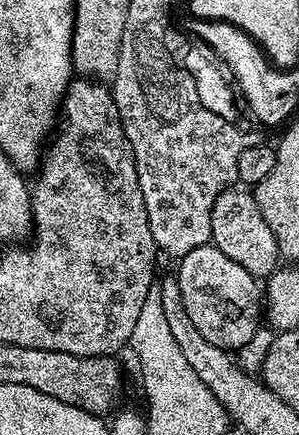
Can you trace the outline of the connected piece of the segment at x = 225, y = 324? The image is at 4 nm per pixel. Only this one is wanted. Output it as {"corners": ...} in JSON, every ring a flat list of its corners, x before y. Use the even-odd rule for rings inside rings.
{"corners":[[215,245,200,246,191,252,180,255,175,271,175,277,179,284,179,292,183,292,183,308,187,316,191,316,191,324,199,328,199,333,203,335,203,340,211,340,219,348,230,352,237,352,241,346,251,340,258,327,263,322,263,290,258,279,247,272,247,268,235,264,228,256,223,256,219,248]]}

